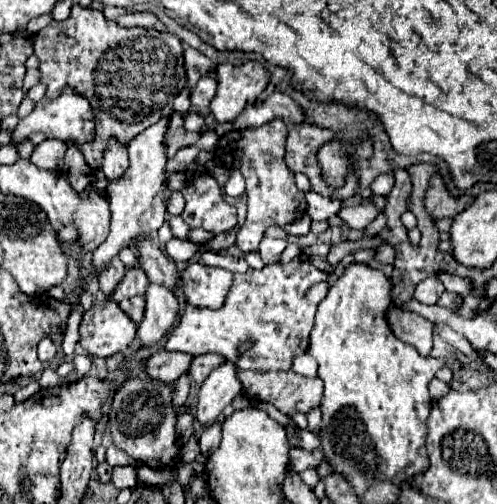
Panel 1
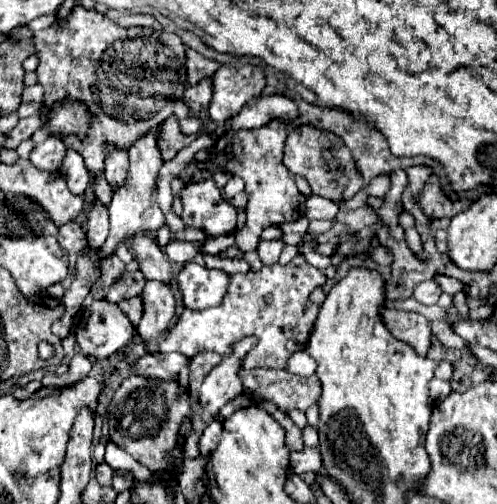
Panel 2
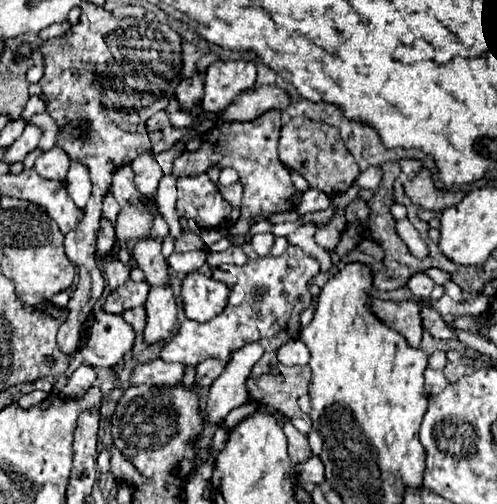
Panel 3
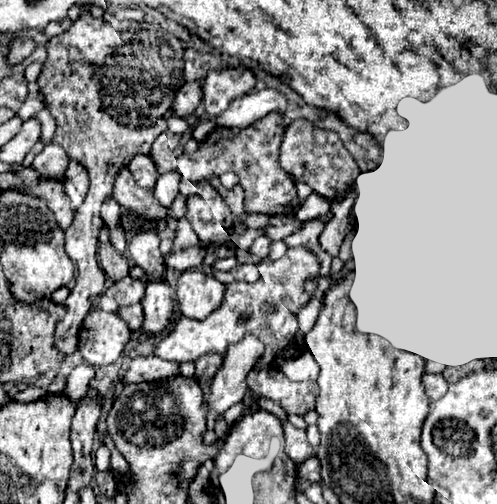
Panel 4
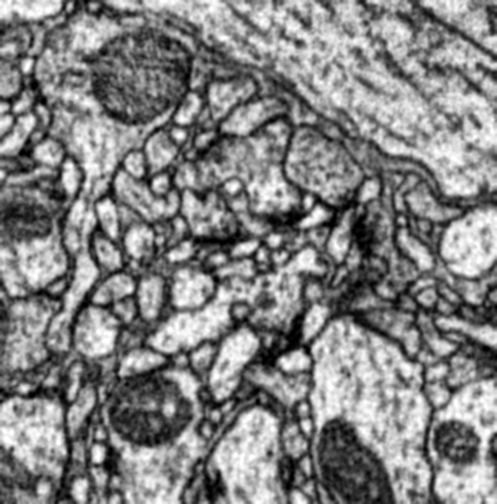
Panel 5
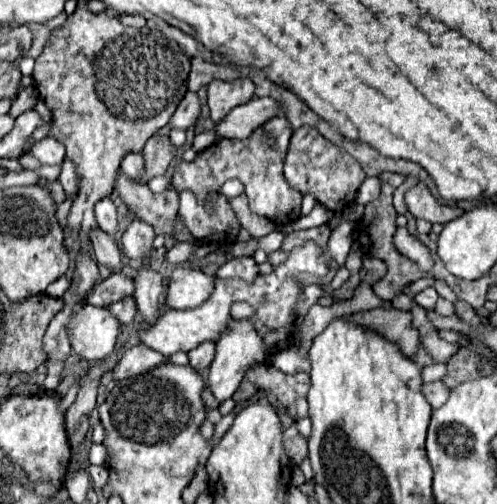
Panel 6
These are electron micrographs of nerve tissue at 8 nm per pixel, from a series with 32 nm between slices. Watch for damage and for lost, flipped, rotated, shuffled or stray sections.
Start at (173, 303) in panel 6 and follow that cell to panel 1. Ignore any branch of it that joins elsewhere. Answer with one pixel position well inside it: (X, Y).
(206, 287)

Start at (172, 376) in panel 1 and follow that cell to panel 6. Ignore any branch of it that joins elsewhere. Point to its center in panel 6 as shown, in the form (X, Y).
(135, 360)

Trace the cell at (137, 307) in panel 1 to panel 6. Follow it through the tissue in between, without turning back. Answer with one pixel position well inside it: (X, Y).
(123, 311)

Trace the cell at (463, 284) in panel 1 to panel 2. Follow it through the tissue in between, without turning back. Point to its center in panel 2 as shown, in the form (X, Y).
(451, 286)

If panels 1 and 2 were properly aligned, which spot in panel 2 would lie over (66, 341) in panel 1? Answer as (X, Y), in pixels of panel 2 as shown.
(66, 341)

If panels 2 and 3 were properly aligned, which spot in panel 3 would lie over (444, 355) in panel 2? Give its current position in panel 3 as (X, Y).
(439, 346)

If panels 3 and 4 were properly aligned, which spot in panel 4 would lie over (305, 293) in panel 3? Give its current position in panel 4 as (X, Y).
(306, 296)

